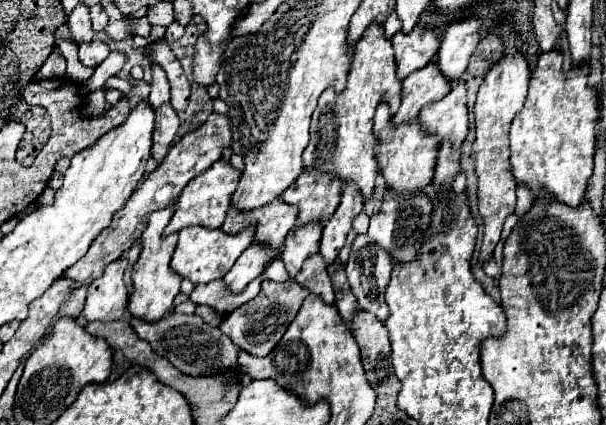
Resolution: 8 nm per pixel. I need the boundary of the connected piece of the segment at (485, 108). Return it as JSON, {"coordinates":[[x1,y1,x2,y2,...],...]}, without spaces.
{"coordinates":[[524,53,504,55,498,63,492,65,490,73,484,77,474,105,474,115,476,115,474,155,476,155,476,175,478,175,478,201,480,201,480,215,484,219,484,243,480,251,482,263,494,253,494,247,500,241,502,223,510,213,514,213,516,207,516,179,510,167,508,133,514,115,524,105,528,81,530,81,530,67,526,55]]}

